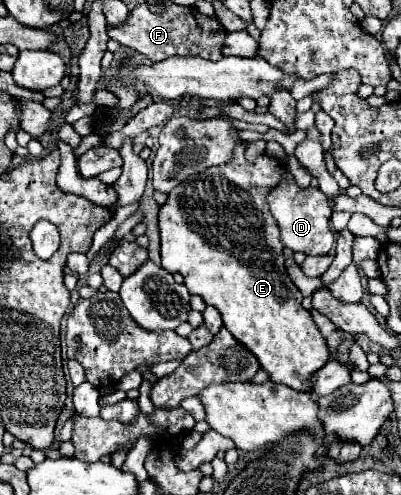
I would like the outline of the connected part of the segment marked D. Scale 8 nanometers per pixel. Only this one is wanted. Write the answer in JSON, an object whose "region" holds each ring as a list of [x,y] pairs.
{"region":[[[284,169],[284,183],[280,183],[270,195],[268,195],[270,211],[280,227],[280,241],[284,247],[292,251],[300,251],[304,255],[328,255],[334,245],[334,233],[330,229],[330,215],[332,209],[328,205],[328,199],[320,189],[298,189],[292,175]]]}

